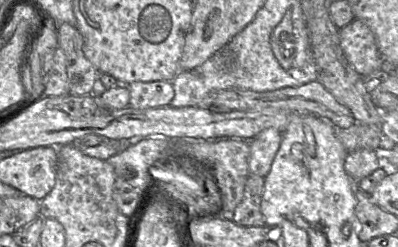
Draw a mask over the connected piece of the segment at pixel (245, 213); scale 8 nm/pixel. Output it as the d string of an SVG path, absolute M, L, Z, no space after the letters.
M249 174L244 188L243 198L233 213L230 214L230 219L236 224L245 227L266 226L261 213L264 182L265 177Z

